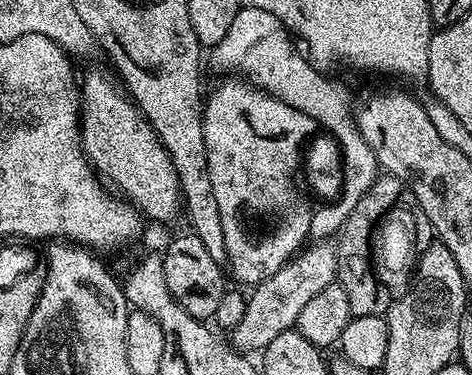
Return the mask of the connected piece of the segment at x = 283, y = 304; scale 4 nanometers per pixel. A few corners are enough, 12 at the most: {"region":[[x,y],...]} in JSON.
{"region":[[312,245],[253,286],[232,331],[246,355],[297,326],[338,276],[337,248]]}

